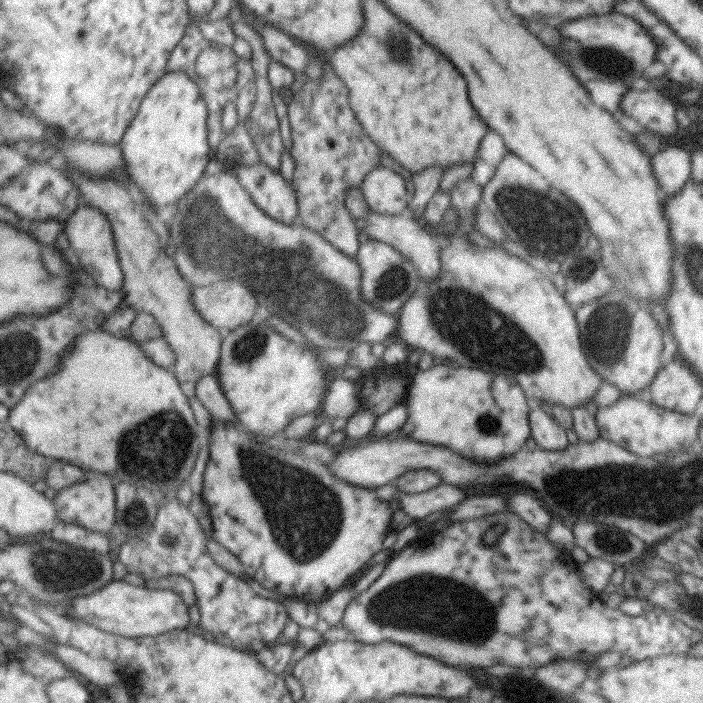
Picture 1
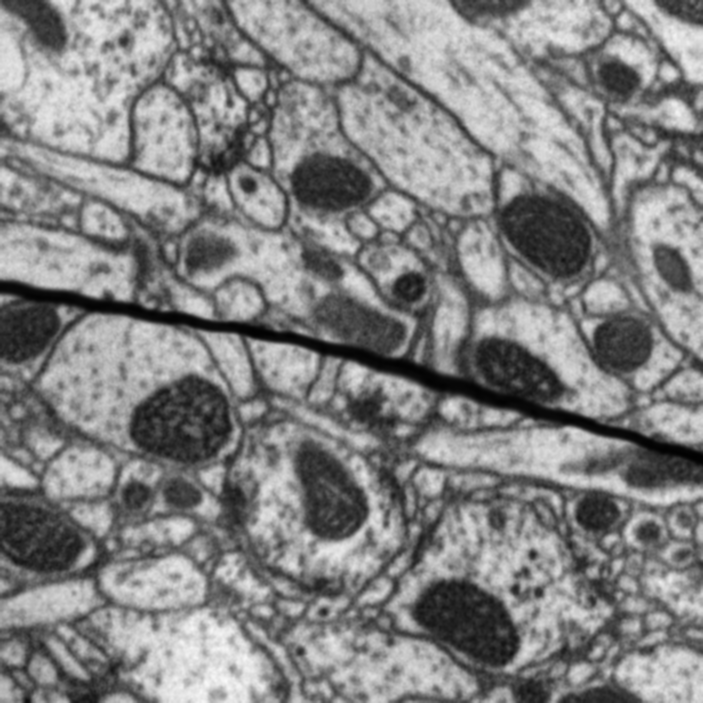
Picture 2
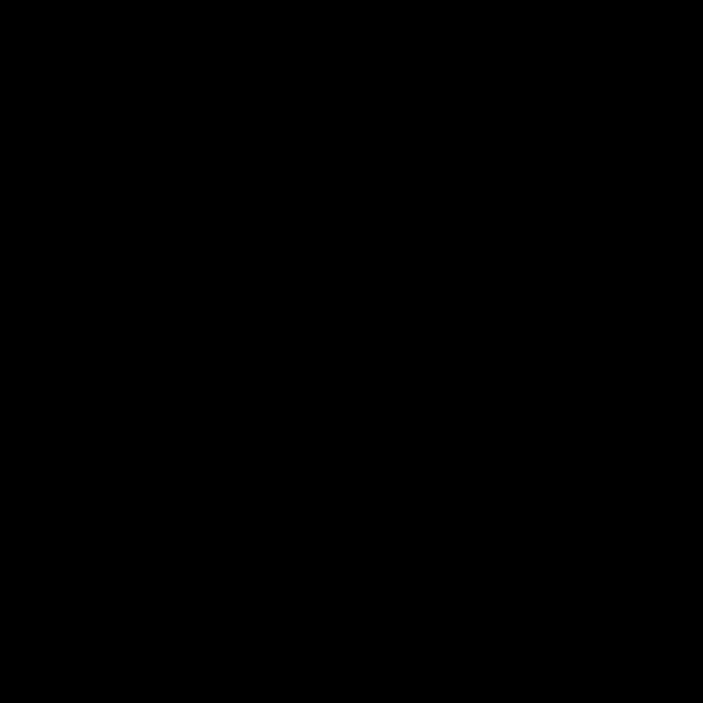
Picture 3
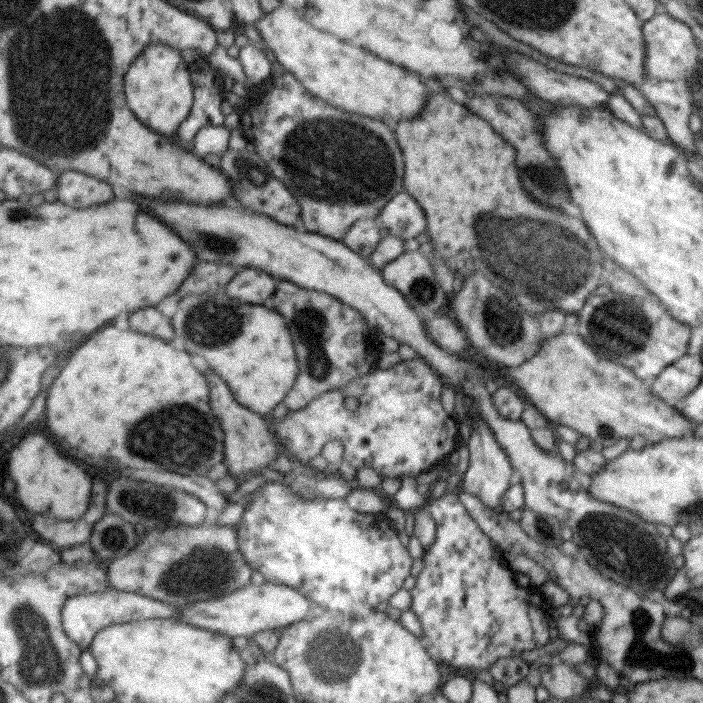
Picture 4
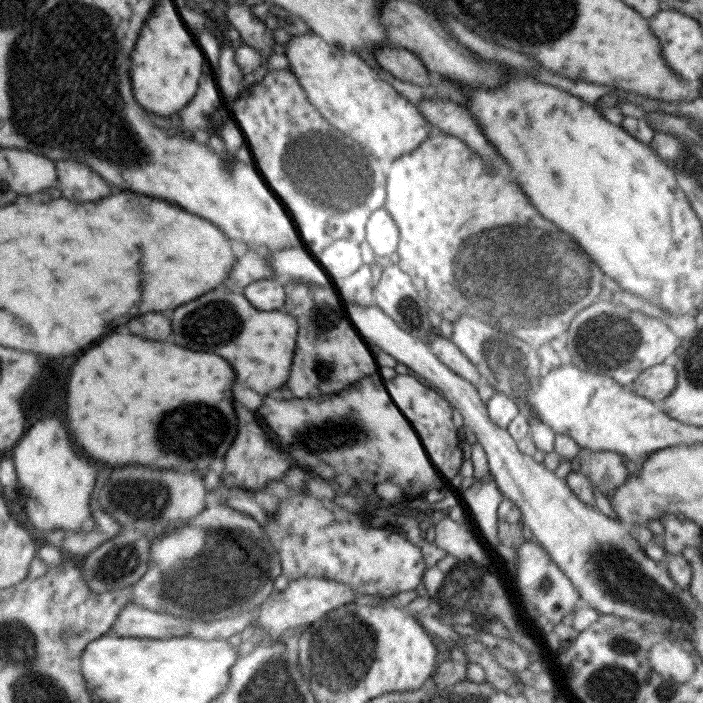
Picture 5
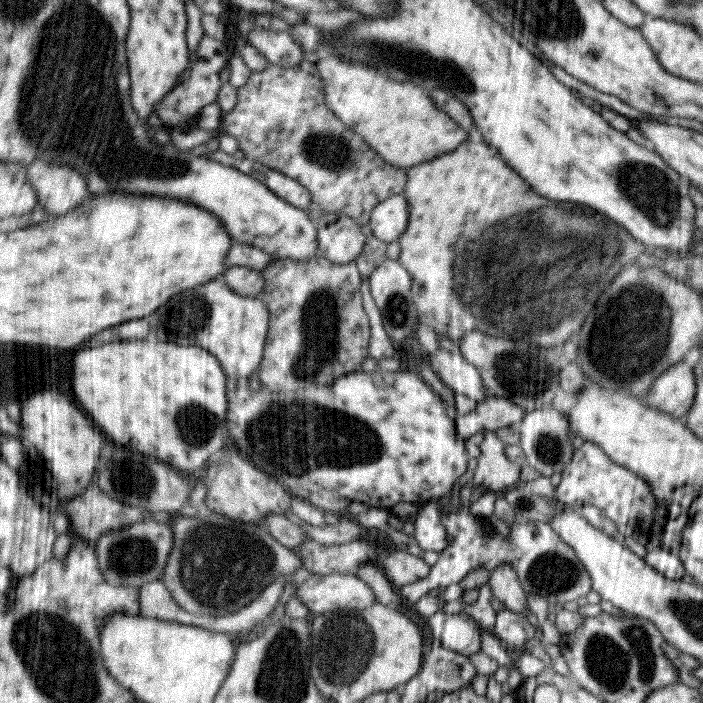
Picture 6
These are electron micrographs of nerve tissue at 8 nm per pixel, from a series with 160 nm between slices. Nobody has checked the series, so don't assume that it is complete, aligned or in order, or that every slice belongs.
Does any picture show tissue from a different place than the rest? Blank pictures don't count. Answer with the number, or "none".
none

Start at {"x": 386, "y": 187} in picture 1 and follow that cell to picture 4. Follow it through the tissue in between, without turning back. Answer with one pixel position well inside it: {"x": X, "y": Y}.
{"x": 404, "y": 217}

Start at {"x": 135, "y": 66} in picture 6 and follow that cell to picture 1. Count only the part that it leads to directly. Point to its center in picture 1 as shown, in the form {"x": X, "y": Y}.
{"x": 167, "y": 141}

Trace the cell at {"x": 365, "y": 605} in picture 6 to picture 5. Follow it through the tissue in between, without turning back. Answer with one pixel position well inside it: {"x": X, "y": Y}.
{"x": 309, "y": 600}

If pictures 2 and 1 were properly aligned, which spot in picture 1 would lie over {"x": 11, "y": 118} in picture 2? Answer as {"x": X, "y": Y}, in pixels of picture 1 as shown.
{"x": 23, "y": 97}

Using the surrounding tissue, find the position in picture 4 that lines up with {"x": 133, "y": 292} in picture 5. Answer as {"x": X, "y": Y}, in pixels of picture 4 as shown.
{"x": 125, "y": 290}

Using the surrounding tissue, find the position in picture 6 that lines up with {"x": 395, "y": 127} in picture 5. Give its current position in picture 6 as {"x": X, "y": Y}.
{"x": 417, "y": 117}

